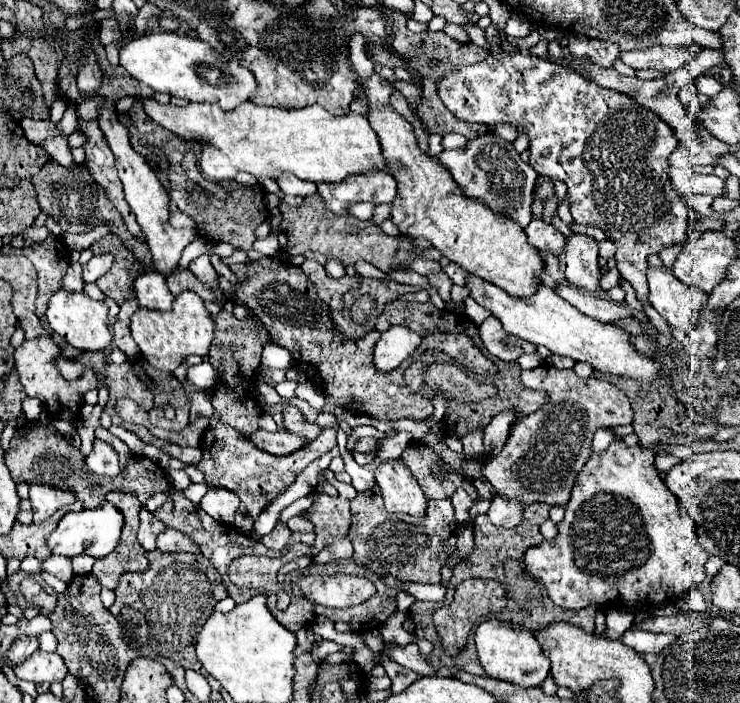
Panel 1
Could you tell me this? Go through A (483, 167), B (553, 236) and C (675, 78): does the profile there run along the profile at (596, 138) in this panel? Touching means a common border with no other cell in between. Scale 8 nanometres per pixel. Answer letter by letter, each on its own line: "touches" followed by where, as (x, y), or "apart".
A: touches (533, 168)
B: apart
C: touches (632, 100)

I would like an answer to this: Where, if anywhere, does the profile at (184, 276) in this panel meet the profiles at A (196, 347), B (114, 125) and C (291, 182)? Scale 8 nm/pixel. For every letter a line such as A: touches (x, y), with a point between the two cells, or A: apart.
A: touches (191, 291)
B: touches (172, 273)
C: apart

